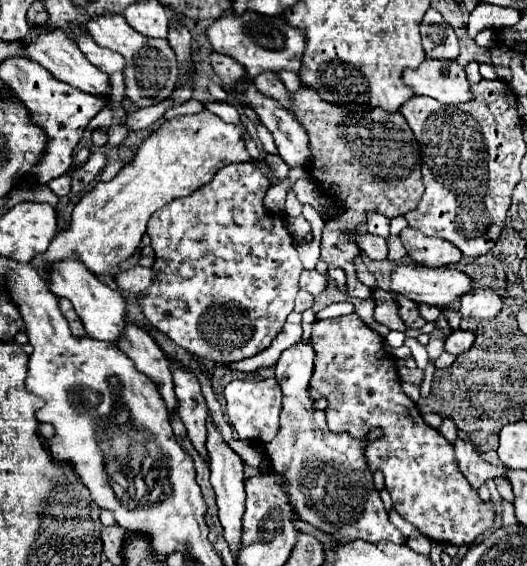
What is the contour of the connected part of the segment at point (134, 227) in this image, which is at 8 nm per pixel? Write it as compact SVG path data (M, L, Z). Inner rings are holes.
M208 109L166 121L140 145L132 165L124 165L112 181L98 183L84 193L74 207L70 227L60 231L50 247L30 263L46 283L50 267L64 257L80 259L90 273L102 277L108 269L118 269L120 263L138 249L142 235L146 233L146 223L154 211L174 199L194 193L224 165L242 161L250 161L242 139L242 127L224 123Z

